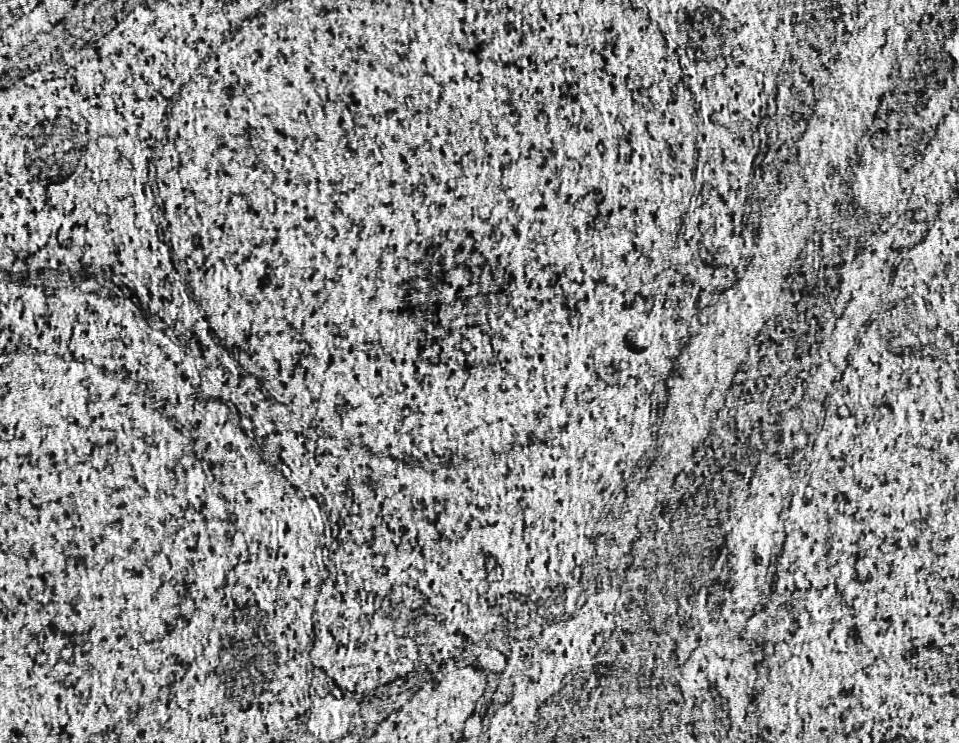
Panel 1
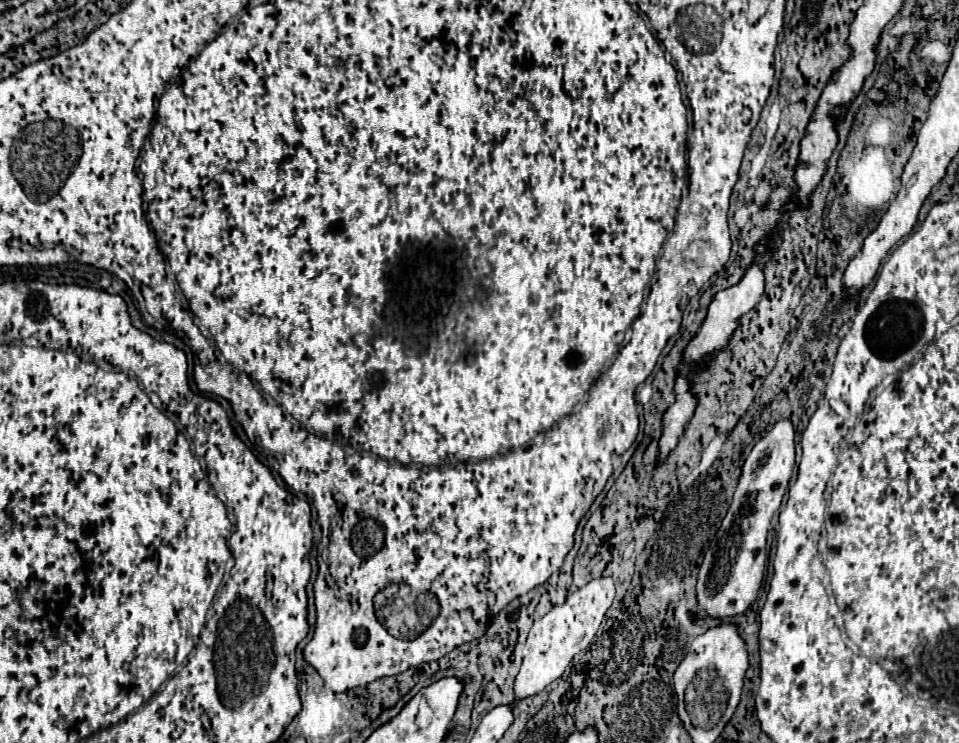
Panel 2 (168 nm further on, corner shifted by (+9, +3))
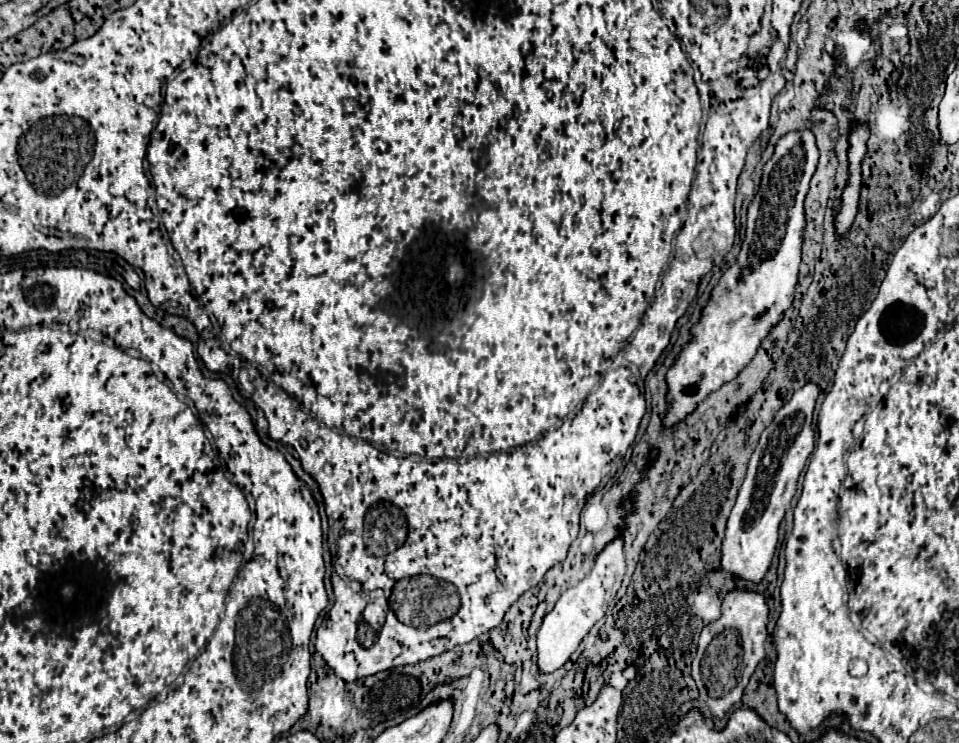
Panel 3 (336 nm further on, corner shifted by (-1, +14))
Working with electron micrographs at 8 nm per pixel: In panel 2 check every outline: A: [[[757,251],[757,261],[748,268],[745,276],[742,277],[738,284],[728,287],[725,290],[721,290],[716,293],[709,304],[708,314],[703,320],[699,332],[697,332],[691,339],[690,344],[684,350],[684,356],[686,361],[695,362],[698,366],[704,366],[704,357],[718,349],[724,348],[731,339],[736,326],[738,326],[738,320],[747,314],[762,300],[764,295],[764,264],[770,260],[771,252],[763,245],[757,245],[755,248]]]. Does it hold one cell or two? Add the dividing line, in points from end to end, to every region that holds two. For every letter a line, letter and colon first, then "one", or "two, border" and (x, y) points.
A: one

